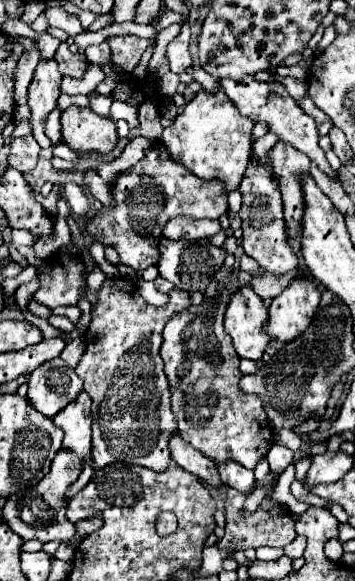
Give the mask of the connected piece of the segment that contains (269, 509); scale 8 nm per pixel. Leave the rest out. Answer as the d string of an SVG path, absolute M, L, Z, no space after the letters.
M228 489L228 495L226 495L226 535L218 541L218 547L228 551L228 549L238 549L238 551L244 551L244 549L250 549L250 547L262 547L262 545L268 545L268 547L286 547L288 543L294 541L296 537L296 531L294 531L294 521L290 517L290 511L284 509L284 505L280 503L274 503L270 501L270 497L266 497L258 511L248 515L248 517L240 517L240 509L244 505L244 499L246 495L242 495L240 491L234 491L234 489Z

